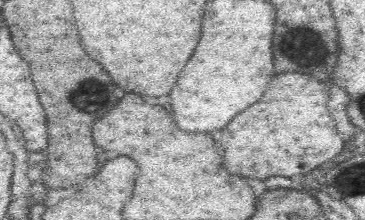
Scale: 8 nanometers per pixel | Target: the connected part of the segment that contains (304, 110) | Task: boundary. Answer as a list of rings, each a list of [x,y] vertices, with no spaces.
[[[301,73],[275,75],[263,99],[241,111],[221,135],[221,155],[225,169],[253,179],[273,175],[293,177],[309,173],[343,149],[343,139],[335,131],[329,115],[329,85]]]

